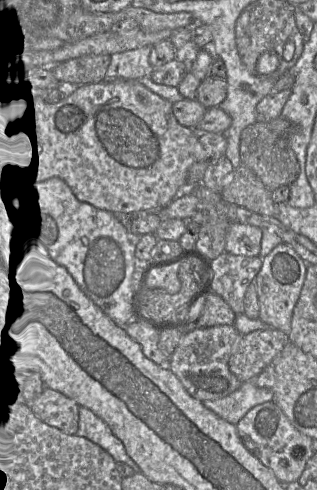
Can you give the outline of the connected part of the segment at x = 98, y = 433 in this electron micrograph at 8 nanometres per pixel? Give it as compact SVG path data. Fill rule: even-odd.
M78 407L79 422L76 435L84 437L105 450L115 462L123 462L134 472L140 472L137 463L127 454L123 443L112 433L109 426L90 409Z

